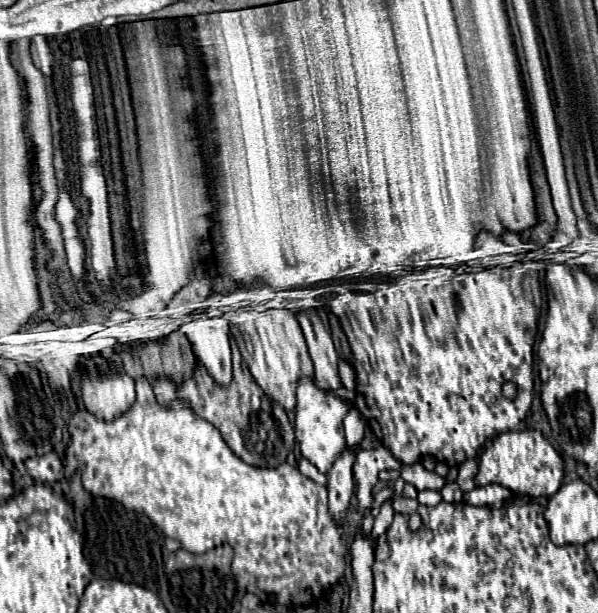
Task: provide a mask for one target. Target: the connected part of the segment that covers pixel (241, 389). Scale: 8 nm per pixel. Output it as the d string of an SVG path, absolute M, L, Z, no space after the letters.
M234 346L234 378L228 386L220 386L214 382L214 378L206 370L196 370L196 374L190 380L184 380L180 386L172 384L166 378L158 378L154 382L156 398L160 404L170 404L174 398L184 398L190 402L192 410L212 422L224 436L226 444L232 448L232 452L242 458L246 464L252 466L278 466L286 460L288 450L294 442L294 432L288 420L274 420L272 406L262 388L252 378L246 362L240 356L240 350Z

